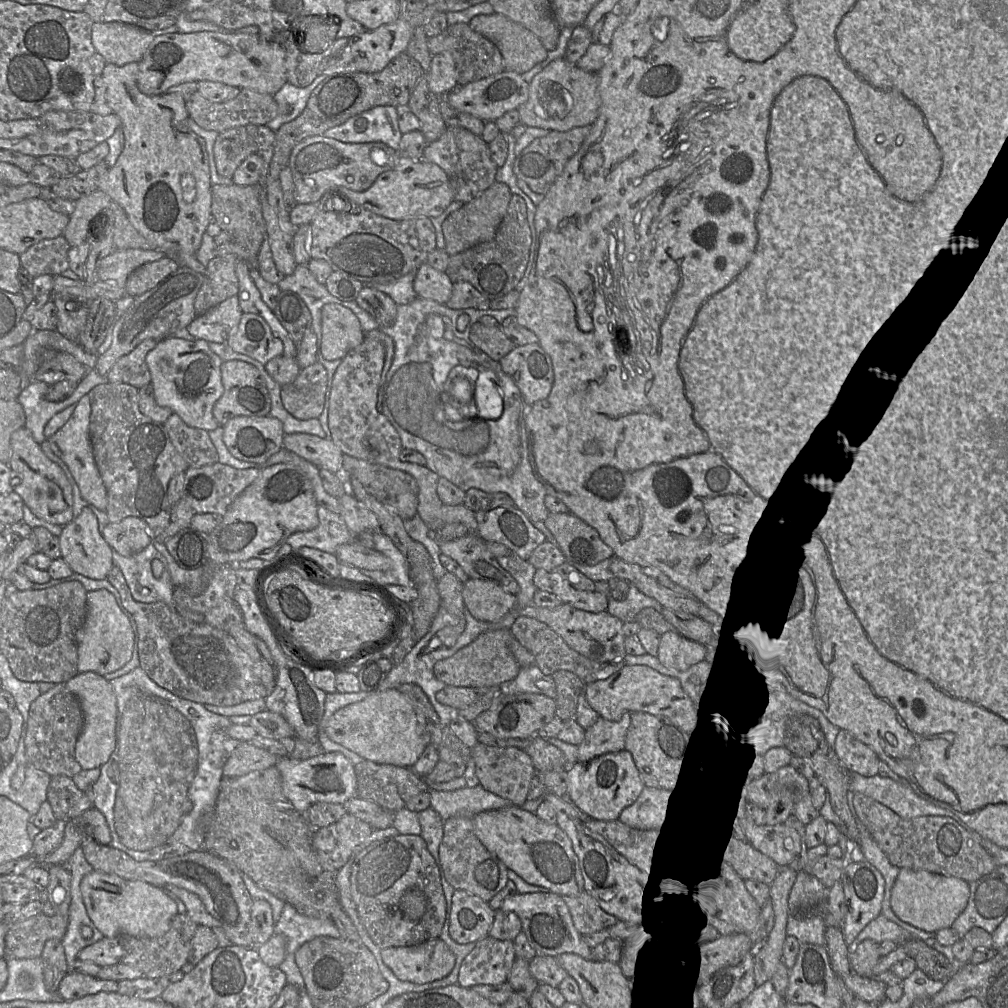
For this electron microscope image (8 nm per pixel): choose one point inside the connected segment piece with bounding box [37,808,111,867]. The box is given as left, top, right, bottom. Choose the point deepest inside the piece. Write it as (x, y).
(91, 824)

